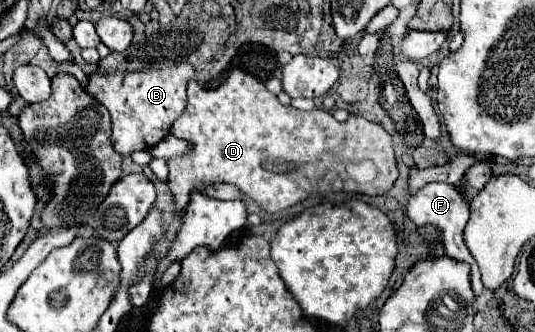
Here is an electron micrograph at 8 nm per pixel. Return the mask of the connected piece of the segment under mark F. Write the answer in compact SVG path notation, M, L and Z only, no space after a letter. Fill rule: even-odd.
M433 182L433 184L427 184L425 188L421 188L419 192L415 192L407 204L407 216L417 224L417 226L435 226L441 234L441 240L443 240L443 246L445 246L445 254L449 258L455 258L455 260L461 260L461 262L467 262L471 264L471 284L473 284L473 292L479 294L483 290L483 284L481 284L481 274L479 274L479 268L475 264L475 260L471 260L471 254L463 242L463 228L467 224L467 218L469 218L469 204L463 196L463 192L457 188L457 186L451 186L451 184L441 184L441 182Z

